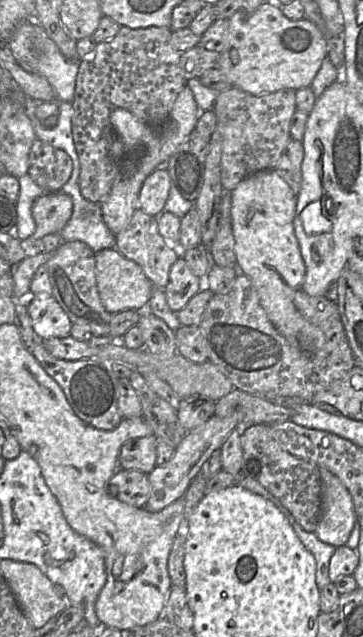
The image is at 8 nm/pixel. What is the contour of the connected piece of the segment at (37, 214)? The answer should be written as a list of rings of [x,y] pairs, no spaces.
[[[60,191],[38,197],[32,205],[36,231],[31,237],[21,241],[23,249],[34,248],[34,242],[48,234],[60,233],[69,221],[72,211],[72,199],[66,193]]]

